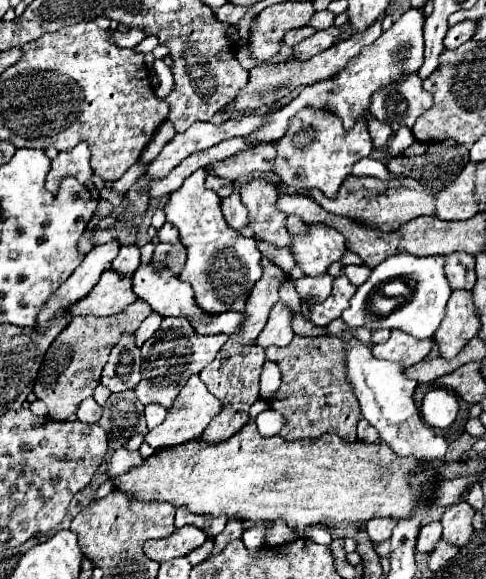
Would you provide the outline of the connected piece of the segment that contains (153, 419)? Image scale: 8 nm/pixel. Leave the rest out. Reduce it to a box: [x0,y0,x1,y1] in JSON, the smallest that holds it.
[144,405,167,430]

